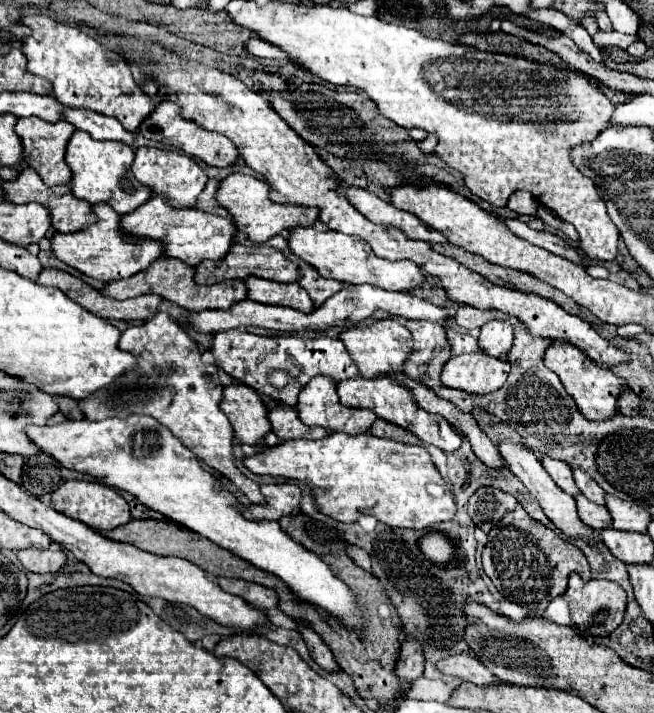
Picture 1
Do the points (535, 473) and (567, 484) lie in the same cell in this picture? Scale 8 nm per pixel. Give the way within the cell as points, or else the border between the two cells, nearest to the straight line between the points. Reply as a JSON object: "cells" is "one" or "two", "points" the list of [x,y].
{"cells":"two","points":[[540,455],[539,462],[542,462],[547,474],[554,480],[555,486],[560,487],[562,491],[574,497]]}

